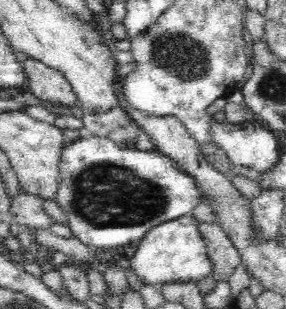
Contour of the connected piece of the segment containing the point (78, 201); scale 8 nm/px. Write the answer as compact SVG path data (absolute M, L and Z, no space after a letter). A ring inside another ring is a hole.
M86 134L75 141L68 141L61 149L61 156L58 158L57 190L53 199L63 210L73 239L101 251L109 248L126 251L151 228L190 213L197 203L204 202L196 182L178 170L168 156L157 150L145 152L121 147L109 138Z

